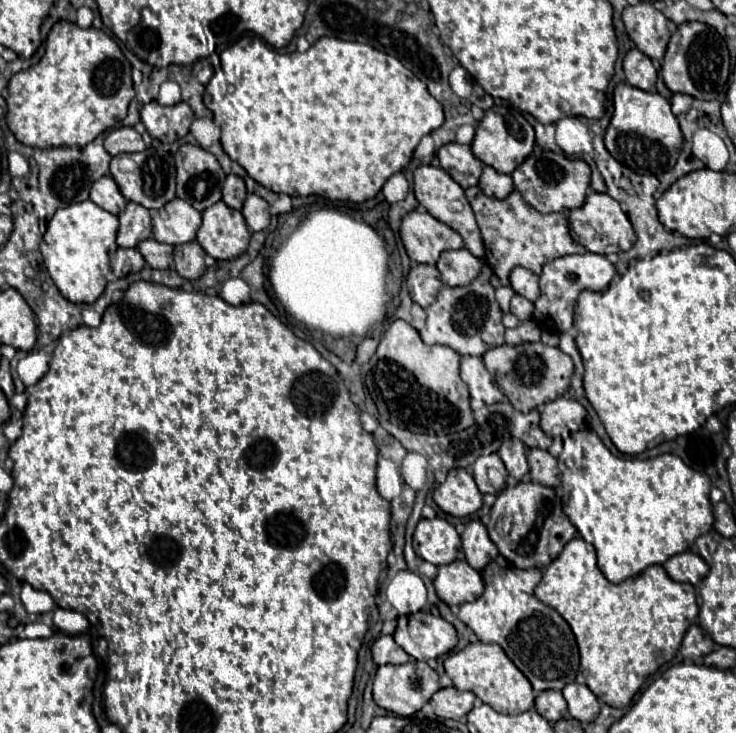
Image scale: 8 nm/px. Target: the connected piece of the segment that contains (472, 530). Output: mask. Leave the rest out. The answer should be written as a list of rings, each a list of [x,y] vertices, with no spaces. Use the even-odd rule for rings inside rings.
[[[471,521],[465,525],[465,531],[461,535],[463,541],[463,553],[465,553],[465,561],[475,569],[481,571],[489,561],[493,561],[497,557],[497,549],[493,545],[493,541],[487,535],[487,529],[481,521]]]

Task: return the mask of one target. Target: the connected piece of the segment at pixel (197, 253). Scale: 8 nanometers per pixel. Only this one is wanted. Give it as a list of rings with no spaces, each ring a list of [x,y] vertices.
[[[197,241],[175,245],[175,269],[183,279],[199,279],[205,273],[205,251]]]

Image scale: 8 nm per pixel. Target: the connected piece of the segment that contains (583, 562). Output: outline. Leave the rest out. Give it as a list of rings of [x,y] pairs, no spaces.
[[[581,537],[571,539],[563,547],[559,557],[545,569],[543,579],[535,589],[535,597],[541,603],[553,607],[569,623],[581,655],[577,681],[585,683],[595,693],[595,697],[609,707],[627,707],[631,703],[633,695],[639,691],[645,679],[653,675],[663,663],[673,659],[675,651],[681,645],[683,633],[697,619],[699,613],[693,585],[669,579],[661,565],[651,565],[637,577],[625,579],[617,585],[607,581],[597,567],[593,545],[583,541]]]

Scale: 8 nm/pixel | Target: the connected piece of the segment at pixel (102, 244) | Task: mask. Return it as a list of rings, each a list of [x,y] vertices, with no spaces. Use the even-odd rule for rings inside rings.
[[[89,199],[69,205],[65,209],[57,209],[53,219],[47,223],[47,231],[43,235],[41,245],[43,261],[57,289],[71,303],[91,305],[105,291],[108,283],[107,273],[111,271],[109,259],[117,251],[117,229],[117,217]]]

